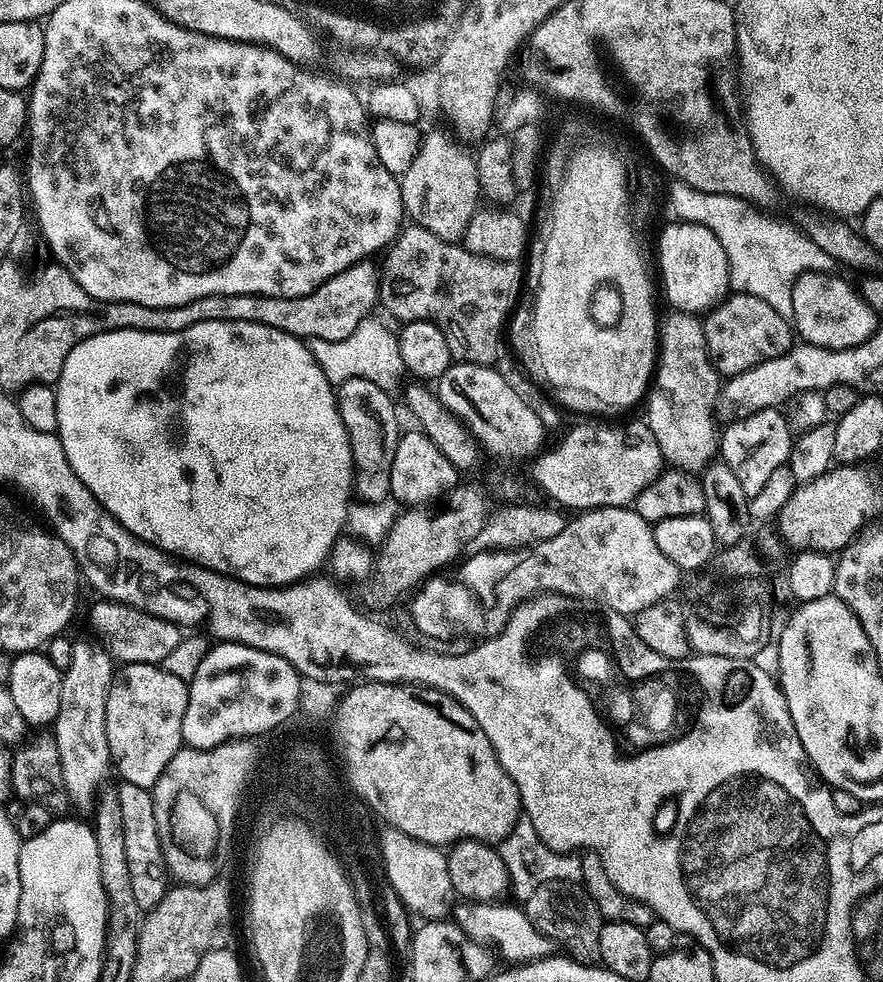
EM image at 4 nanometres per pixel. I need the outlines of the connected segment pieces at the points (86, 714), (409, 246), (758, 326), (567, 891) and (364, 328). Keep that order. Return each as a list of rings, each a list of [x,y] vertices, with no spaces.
[[[99,642],[73,643],[70,666],[62,672],[62,702],[54,725],[58,758],[62,762],[62,782],[66,782],[68,803],[85,814],[93,811],[104,779],[110,776],[110,746],[106,742],[106,694],[114,675],[114,661]]]
[[[415,226],[405,227],[383,256],[384,268],[382,264],[378,272],[378,300],[382,308],[384,304],[385,310],[399,322],[428,320],[436,324],[438,330],[442,330],[442,338],[446,338],[446,346],[450,346],[453,361],[495,365],[506,348],[506,325],[522,296],[522,268],[517,261],[479,256],[466,250],[463,243],[443,240],[438,234]]]
[[[732,292],[703,317],[702,323],[708,356],[717,372],[724,378],[742,374],[762,362],[770,362],[770,358],[778,358],[794,347],[794,328],[790,321],[782,318],[778,310],[773,310],[766,302],[762,302],[762,298],[754,298],[754,294]]]
[[[553,878],[538,886],[538,890],[523,901],[522,907],[532,925],[557,949],[562,950],[563,955],[580,964],[600,964],[602,950],[598,946],[598,934],[606,921],[600,915],[598,906],[594,906],[594,898],[590,898],[588,891],[579,883],[567,884],[560,878]]]
[[[375,318],[358,322],[355,330],[338,342],[314,338],[307,341],[307,346],[310,354],[314,354],[318,366],[322,366],[322,374],[326,374],[334,386],[339,386],[350,378],[366,378],[374,382],[374,386],[382,386],[382,390],[392,394],[399,386],[400,379],[405,379],[406,376],[397,333],[391,332],[382,321]]]

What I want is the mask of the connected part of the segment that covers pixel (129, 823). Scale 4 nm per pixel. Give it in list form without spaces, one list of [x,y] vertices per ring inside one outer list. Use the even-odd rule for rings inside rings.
[[[117,783],[114,791],[118,798],[118,807],[122,810],[122,830],[126,845],[126,863],[130,870],[130,883],[134,889],[134,898],[141,910],[153,908],[164,897],[170,887],[168,868],[164,865],[164,855],[154,822],[154,802],[149,789],[133,784]]]

